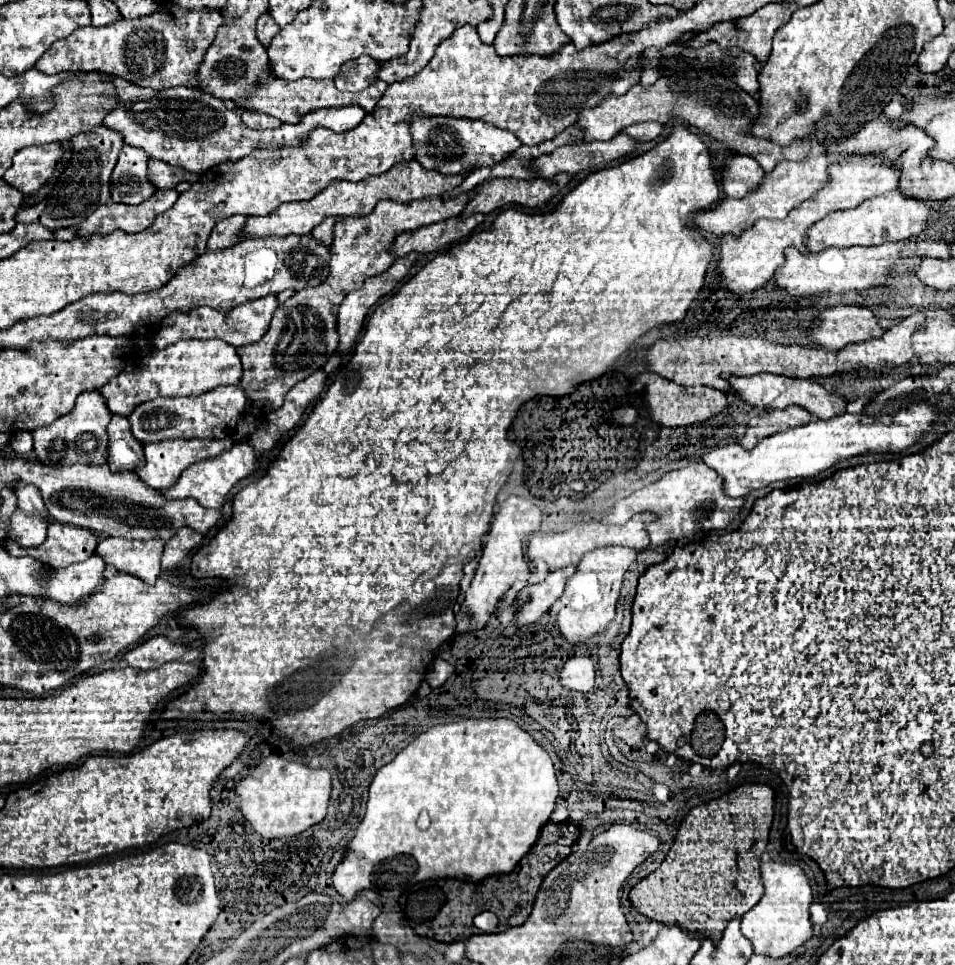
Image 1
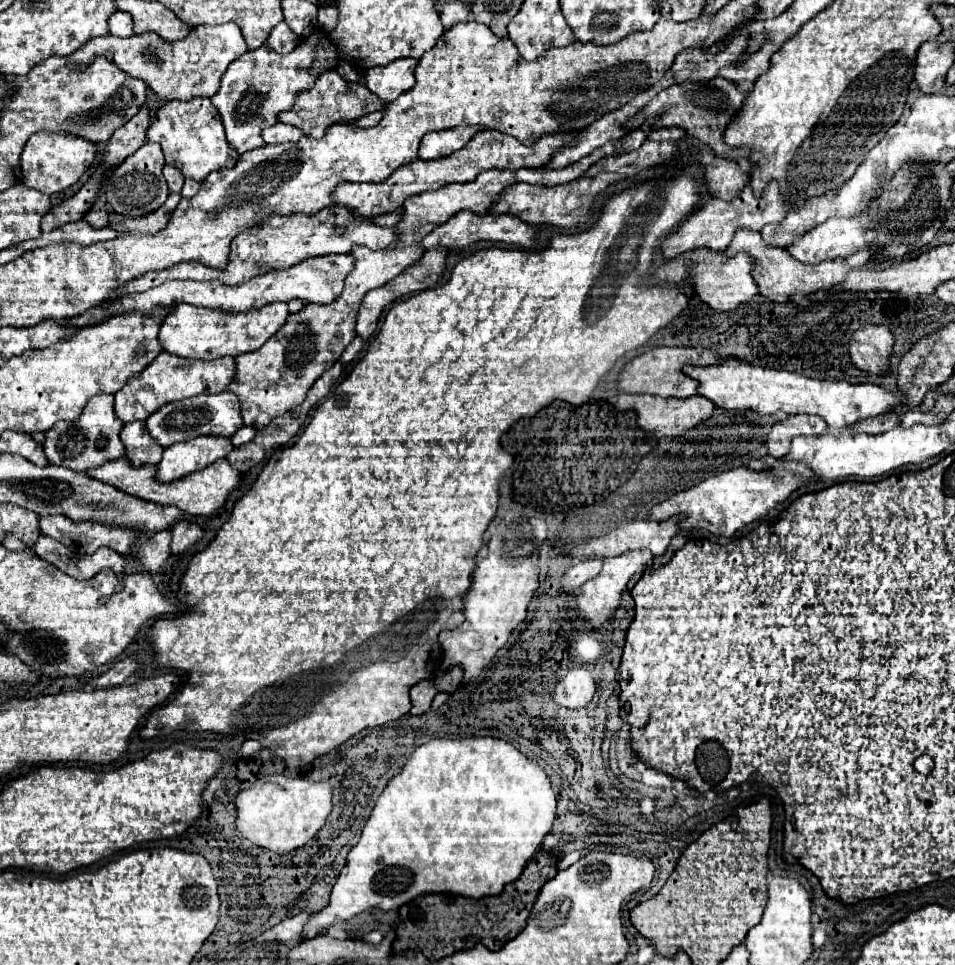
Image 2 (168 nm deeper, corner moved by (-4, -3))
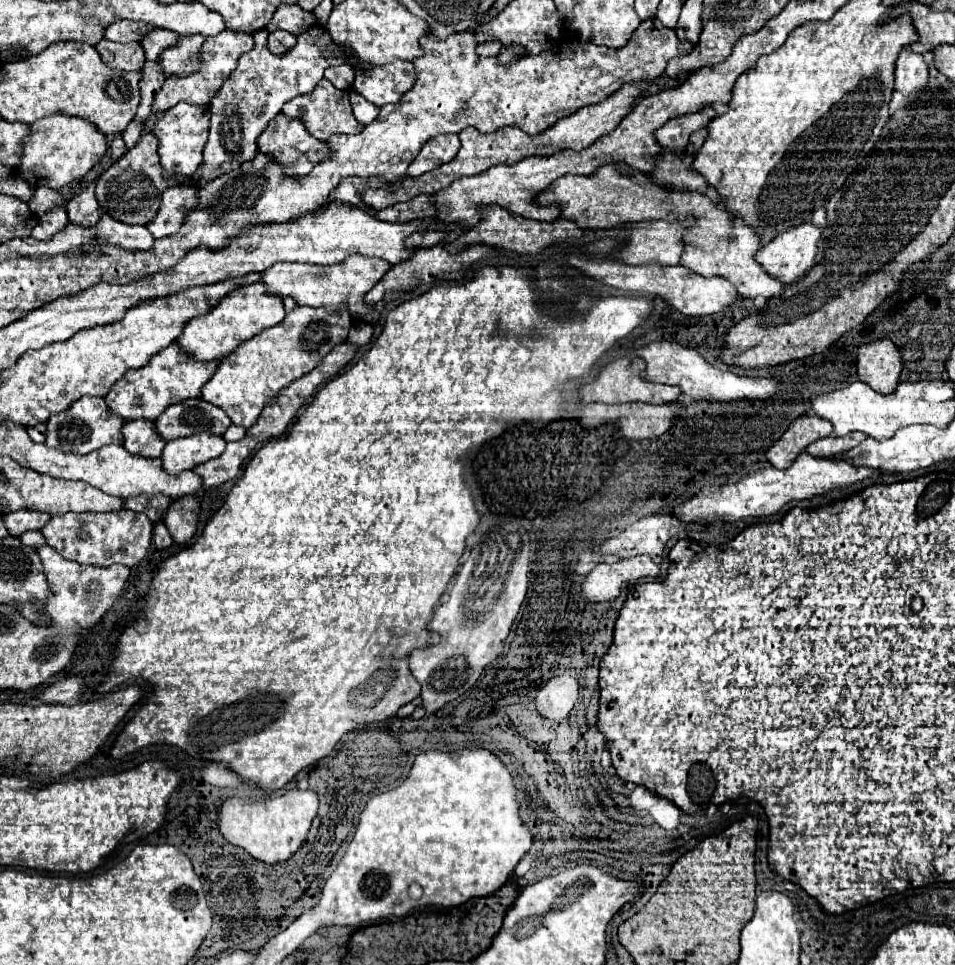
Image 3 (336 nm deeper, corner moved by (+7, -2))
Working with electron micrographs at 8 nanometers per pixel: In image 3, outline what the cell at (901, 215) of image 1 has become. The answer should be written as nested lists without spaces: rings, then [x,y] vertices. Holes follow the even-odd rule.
[[[813,222],[793,226],[769,240],[755,256],[765,270],[781,282],[795,282],[815,266],[823,228]]]

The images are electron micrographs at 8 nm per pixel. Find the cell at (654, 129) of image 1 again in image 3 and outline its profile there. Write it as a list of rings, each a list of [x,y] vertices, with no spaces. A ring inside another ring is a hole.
[[[713,108],[695,112],[695,114],[685,114],[683,118],[673,118],[669,122],[665,122],[661,126],[661,130],[655,132],[655,140],[663,146],[663,148],[673,148],[679,150],[689,142],[689,136],[697,130],[701,130],[703,126],[709,124],[709,120],[715,118]]]

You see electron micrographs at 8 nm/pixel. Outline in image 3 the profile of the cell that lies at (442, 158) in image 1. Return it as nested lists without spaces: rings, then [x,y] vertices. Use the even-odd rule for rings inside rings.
[[[441,134],[431,138],[429,142],[423,144],[421,152],[415,156],[415,160],[407,168],[407,176],[421,176],[449,160],[455,158],[459,152],[461,140],[457,134]]]

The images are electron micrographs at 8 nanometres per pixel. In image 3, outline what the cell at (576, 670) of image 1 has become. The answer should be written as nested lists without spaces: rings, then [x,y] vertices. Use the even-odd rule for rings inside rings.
[[[563,674],[551,678],[537,692],[535,704],[541,716],[549,720],[561,720],[567,718],[567,714],[573,710],[577,698],[579,698],[579,682],[573,676]]]

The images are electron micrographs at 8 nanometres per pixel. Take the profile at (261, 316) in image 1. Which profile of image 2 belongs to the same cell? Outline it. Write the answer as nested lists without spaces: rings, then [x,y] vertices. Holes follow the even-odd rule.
[[[180,303],[172,315],[164,321],[160,329],[160,343],[166,351],[180,355],[180,357],[194,357],[194,359],[216,359],[216,357],[236,357],[242,353],[256,351],[262,347],[284,323],[288,317],[286,303],[272,303],[260,309],[248,309],[242,313],[226,313],[222,309],[206,309],[194,307],[188,303]]]

